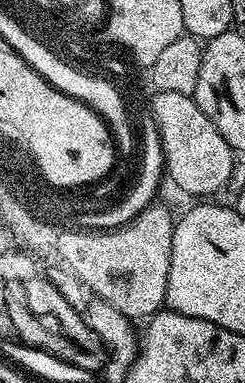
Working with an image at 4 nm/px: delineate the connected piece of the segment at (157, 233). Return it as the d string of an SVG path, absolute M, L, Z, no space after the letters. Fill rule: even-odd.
M150 203L128 224L106 228L103 233L61 233L56 234L55 249L62 257L64 267L81 281L85 289L98 301L111 303L130 319L148 319L154 313L162 312L167 291L167 275L171 271L171 247L173 246L174 214L169 214L158 203Z

